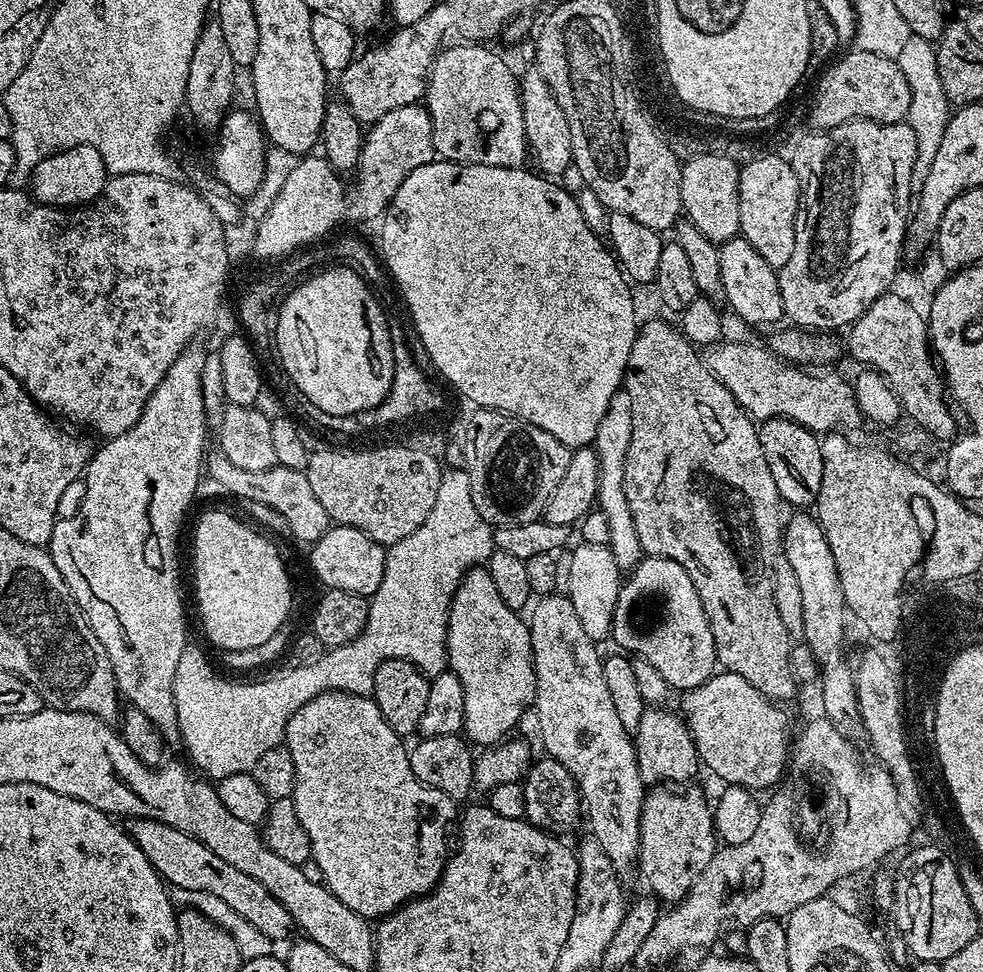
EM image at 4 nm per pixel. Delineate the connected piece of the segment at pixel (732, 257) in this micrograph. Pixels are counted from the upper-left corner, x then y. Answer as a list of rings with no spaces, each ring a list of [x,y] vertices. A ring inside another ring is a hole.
[[[739,234],[732,240],[725,240],[719,245],[719,249],[726,304],[729,304],[748,324],[779,325],[785,319],[785,315],[777,269],[768,265],[762,259],[762,254],[758,254],[758,250],[754,250],[754,246],[750,246],[750,242],[746,242]]]

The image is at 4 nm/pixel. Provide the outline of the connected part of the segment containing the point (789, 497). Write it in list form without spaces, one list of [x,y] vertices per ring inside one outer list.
[[[766,420],[759,425],[762,454],[766,454],[766,466],[770,466],[770,474],[774,474],[774,486],[778,486],[778,494],[785,505],[793,504],[796,510],[808,510],[815,505],[822,486],[822,450],[821,437],[809,428],[795,424],[792,420]]]

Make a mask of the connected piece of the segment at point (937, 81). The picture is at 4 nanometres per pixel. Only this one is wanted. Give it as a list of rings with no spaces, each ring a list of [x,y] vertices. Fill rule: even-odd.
[[[909,35],[902,50],[897,52],[896,61],[906,82],[910,83],[911,102],[906,122],[914,130],[916,154],[914,170],[910,174],[910,190],[914,196],[920,194],[927,175],[930,174],[931,163],[938,154],[939,143],[945,134],[950,115],[950,101],[942,90],[941,78],[938,76],[935,45],[924,38]]]

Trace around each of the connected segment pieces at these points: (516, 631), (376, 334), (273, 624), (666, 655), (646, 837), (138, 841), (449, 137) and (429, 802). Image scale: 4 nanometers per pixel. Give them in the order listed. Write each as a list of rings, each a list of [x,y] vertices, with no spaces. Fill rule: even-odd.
[[[477,566],[471,568],[471,570],[460,579],[458,590],[452,595],[452,605],[448,607],[448,668],[456,675],[458,682],[462,682],[462,690],[464,691],[464,727],[462,732],[473,745],[495,746],[501,743],[501,741],[511,733],[508,731],[523,718],[524,711],[526,711],[527,708],[529,711],[529,709],[535,705],[536,671],[534,670],[534,662],[532,661],[532,643],[530,642],[530,634],[528,633],[525,617],[519,612],[510,610],[510,606],[506,606],[506,602],[502,602],[502,597],[498,594],[498,589],[495,588],[487,567]]]
[[[328,266],[301,279],[280,304],[274,329],[274,349],[280,355],[280,364],[290,384],[300,384],[320,408],[328,408],[333,418],[353,418],[360,412],[369,411],[379,406],[390,390],[396,348],[384,308],[372,292],[375,291],[354,269]]]
[[[208,512],[197,522],[196,537],[192,540],[192,568],[196,571],[196,604],[200,607],[204,632],[209,642],[216,648],[224,648],[225,653],[261,646],[289,619],[292,584],[288,581],[288,568],[279,550],[238,517],[228,512]]]
[[[645,555],[637,568],[627,573],[621,583],[618,602],[612,619],[611,639],[616,640],[617,649],[632,656],[641,656],[666,678],[669,689],[687,690],[702,686],[717,671],[716,647],[714,634],[710,634],[710,622],[706,618],[706,610],[702,606],[702,598],[698,598],[698,590],[694,590],[694,582],[690,582],[690,574],[678,566],[678,562],[667,560],[661,556]]]
[[[652,786],[644,793],[638,872],[648,883],[647,891],[661,902],[682,899],[718,847],[713,805],[710,800],[708,804],[702,789],[692,787]]]
[[[143,818],[129,819],[126,831],[138,850],[150,858],[150,866],[154,866],[165,885],[173,889],[181,888],[184,892],[205,892],[206,895],[221,900],[234,915],[241,916],[250,927],[257,928],[268,940],[287,941],[293,935],[291,932],[294,932],[294,925],[286,906],[282,906],[282,902],[278,902],[278,898],[274,898],[274,894],[270,894],[262,882],[254,882],[250,874],[242,874],[242,870],[230,866],[230,862],[218,858],[218,854],[198,842],[198,838],[166,822]]]
[[[452,42],[441,47],[432,63],[432,71],[428,74],[428,91],[426,93],[426,107],[432,123],[432,141],[436,147],[439,159],[450,160],[453,164],[477,164],[478,166],[502,166],[503,168],[519,168],[525,163],[529,155],[526,142],[526,126],[522,126],[522,106],[520,105],[520,90],[518,87],[517,73],[512,73],[512,68],[496,52],[491,52],[488,46],[480,42]]]
[[[323,692],[314,697],[310,702],[306,702],[306,706],[302,706],[297,712],[290,718],[290,722],[286,726],[284,731],[284,738],[282,741],[283,747],[287,748],[290,758],[294,758],[294,774],[296,775],[296,785],[291,794],[291,800],[294,802],[294,810],[298,810],[298,822],[302,822],[302,827],[306,830],[306,834],[310,838],[310,846],[312,847],[312,859],[316,861],[318,870],[322,870],[324,874],[324,884],[334,893],[334,895],[342,902],[346,902],[346,906],[350,906],[350,910],[354,910],[354,914],[363,916],[365,920],[369,922],[379,921],[385,916],[389,916],[391,912],[395,912],[396,909],[408,903],[410,900],[416,899],[418,896],[424,896],[425,893],[432,891],[436,887],[437,881],[440,880],[441,874],[444,873],[444,865],[446,863],[446,857],[450,852],[450,844],[448,848],[448,823],[455,821],[458,816],[458,804],[457,801],[451,800],[446,794],[442,794],[442,790],[434,790],[433,788],[427,788],[425,784],[420,783],[418,778],[414,778],[414,770],[410,770],[410,758],[408,757],[408,748],[405,741],[394,731],[390,725],[386,722],[386,718],[382,718],[382,710],[378,710],[375,700],[368,696],[355,696],[350,692]]]

